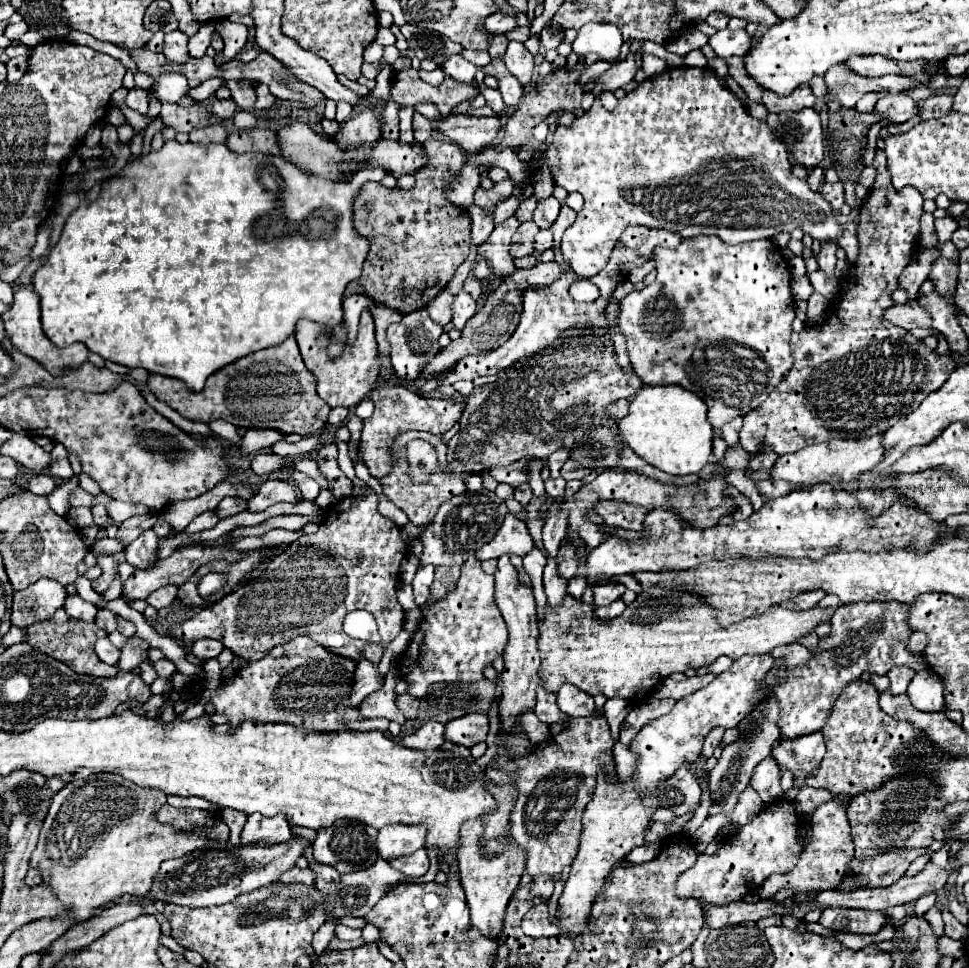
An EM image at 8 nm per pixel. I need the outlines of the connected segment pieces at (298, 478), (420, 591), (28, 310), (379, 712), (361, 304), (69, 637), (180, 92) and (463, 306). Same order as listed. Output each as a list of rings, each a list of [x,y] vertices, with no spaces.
[[[293,472],[291,478],[293,478],[295,484],[299,486],[299,492],[303,494],[305,500],[315,500],[315,498],[317,498],[317,494],[319,494],[321,488],[319,488],[319,484],[317,484],[313,478],[303,476],[303,474],[297,474],[297,472]]]
[[[421,566],[413,578],[413,594],[417,606],[423,606],[427,602],[431,584],[433,584],[433,566]]]
[[[15,286],[15,302],[13,302],[13,306],[9,308],[9,312],[1,316],[1,320],[5,322],[5,330],[7,330],[7,336],[9,336],[9,340],[13,342],[13,346],[15,346],[21,354],[25,354],[25,356],[37,360],[39,364],[43,364],[43,368],[45,368],[49,374],[53,374],[53,376],[65,374],[67,368],[69,368],[69,370],[81,368],[81,364],[85,364],[85,360],[89,358],[89,350],[87,350],[87,346],[81,344],[81,342],[77,342],[77,344],[73,344],[73,346],[67,346],[67,348],[57,348],[55,344],[49,342],[49,338],[45,336],[45,332],[43,332],[43,328],[41,328],[39,296],[33,292],[31,286]]]
[[[397,656],[391,662],[391,670],[385,676],[385,682],[381,686],[381,690],[369,694],[361,704],[359,704],[359,712],[367,718],[375,718],[375,716],[383,716],[387,720],[395,720],[401,726],[405,724],[405,716],[399,712],[399,708],[395,706],[395,684],[399,682],[399,674],[397,674],[397,666],[395,666]]]
[[[349,296],[345,298],[343,302],[343,312],[345,312],[345,322],[347,322],[347,328],[349,328],[349,334],[347,334],[347,344],[353,344],[355,338],[357,338],[357,326],[359,326],[359,316],[361,312],[371,304],[369,298],[365,296]]]
[[[57,610],[55,616],[51,620],[43,620],[43,622],[37,622],[33,626],[27,628],[27,642],[35,648],[39,648],[41,652],[49,654],[51,658],[67,664],[71,670],[75,670],[77,674],[89,674],[89,676],[101,676],[101,678],[111,678],[115,676],[119,670],[117,666],[109,666],[109,664],[103,664],[93,646],[99,638],[99,628],[95,622],[81,622],[81,620],[75,620],[75,618],[69,618],[69,614],[65,614],[65,610]]]
[[[177,72],[161,74],[159,80],[151,86],[151,92],[159,102],[179,102],[187,96],[187,90],[187,78]]]
[[[461,292],[459,296],[455,296],[455,302],[453,302],[453,320],[451,320],[453,326],[457,330],[463,330],[467,320],[475,314],[475,308],[477,308],[477,304],[475,304],[475,300],[467,292]]]

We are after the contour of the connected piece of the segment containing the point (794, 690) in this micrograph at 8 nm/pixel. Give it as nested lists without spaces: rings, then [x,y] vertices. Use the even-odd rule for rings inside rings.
[[[851,602],[851,604],[843,604],[837,608],[837,612],[831,618],[831,634],[827,638],[819,640],[819,652],[811,652],[813,658],[807,664],[791,668],[791,666],[785,666],[785,662],[781,658],[775,660],[775,670],[769,672],[769,678],[765,678],[765,688],[769,688],[767,696],[777,698],[777,702],[781,704],[781,718],[779,718],[781,738],[779,740],[791,740],[791,738],[819,732],[827,724],[837,696],[843,692],[843,688],[849,682],[857,680],[863,672],[887,674],[893,666],[909,666],[915,672],[927,670],[925,660],[923,660],[923,652],[913,654],[907,650],[907,640],[911,636],[907,618],[909,618],[909,604],[901,604],[901,602]],[[777,670],[785,670],[787,676],[777,678]]]

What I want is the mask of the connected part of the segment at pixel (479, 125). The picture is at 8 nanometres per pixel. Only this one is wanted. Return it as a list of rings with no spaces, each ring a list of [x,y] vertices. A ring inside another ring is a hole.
[[[451,114],[445,120],[439,120],[435,124],[435,130],[439,130],[445,138],[457,144],[463,152],[477,154],[491,146],[497,132],[501,130],[501,122],[493,116],[469,118],[463,114]]]

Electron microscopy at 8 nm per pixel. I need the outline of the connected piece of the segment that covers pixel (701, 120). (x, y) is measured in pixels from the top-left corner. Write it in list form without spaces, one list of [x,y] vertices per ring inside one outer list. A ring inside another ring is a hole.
[[[669,68],[621,98],[615,110],[605,110],[599,102],[593,102],[593,108],[575,118],[571,126],[559,126],[551,144],[559,152],[559,160],[551,168],[553,182],[565,190],[579,192],[585,200],[575,224],[565,230],[561,240],[563,260],[577,276],[595,276],[601,272],[621,232],[637,224],[671,230],[683,238],[715,234],[727,244],[765,240],[779,232],[793,232],[795,228],[811,234],[813,240],[837,242],[843,230],[829,202],[825,202],[819,192],[813,192],[807,180],[791,172],[785,144],[773,138],[765,122],[749,116],[741,102],[709,68]],[[685,72],[693,72],[693,78],[685,78]],[[705,170],[707,188],[671,188],[675,182]]]

